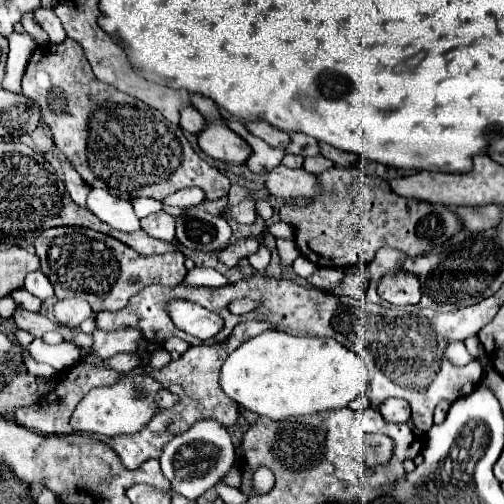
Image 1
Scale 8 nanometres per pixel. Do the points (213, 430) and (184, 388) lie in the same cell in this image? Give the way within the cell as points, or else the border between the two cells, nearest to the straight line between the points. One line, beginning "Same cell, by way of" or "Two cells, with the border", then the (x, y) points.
Two cells, with the border (159, 459), (162, 448), (176, 434), (186, 431), (199, 419), (212, 417), (218, 419), (227, 427)

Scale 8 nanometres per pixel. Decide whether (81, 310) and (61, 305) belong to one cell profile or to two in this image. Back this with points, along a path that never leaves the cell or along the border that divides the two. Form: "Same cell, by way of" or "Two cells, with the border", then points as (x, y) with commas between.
Same cell, by way of (71, 305)

